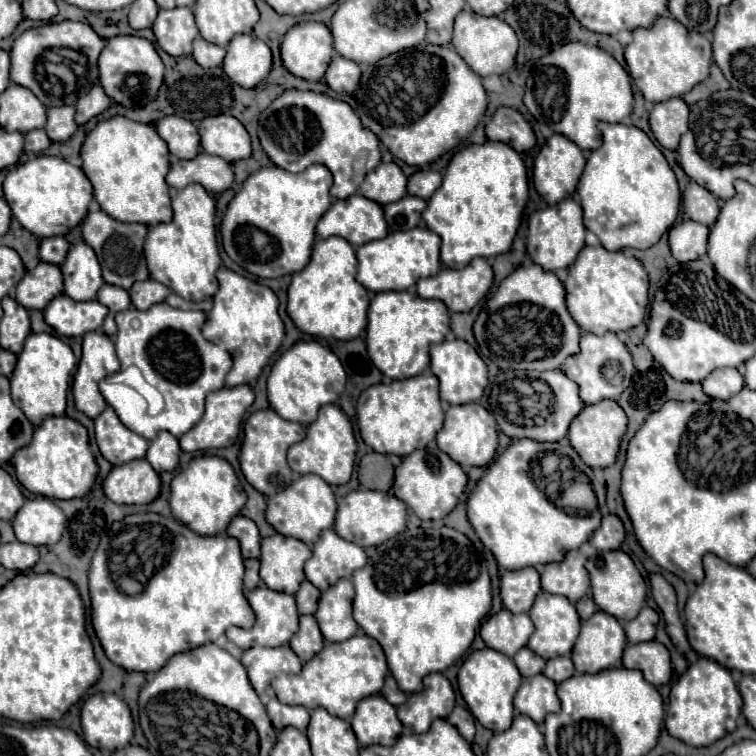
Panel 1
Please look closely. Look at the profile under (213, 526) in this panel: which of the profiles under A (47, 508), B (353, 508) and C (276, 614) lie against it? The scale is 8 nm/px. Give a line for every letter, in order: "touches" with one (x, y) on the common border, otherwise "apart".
A: apart
B: apart
C: apart

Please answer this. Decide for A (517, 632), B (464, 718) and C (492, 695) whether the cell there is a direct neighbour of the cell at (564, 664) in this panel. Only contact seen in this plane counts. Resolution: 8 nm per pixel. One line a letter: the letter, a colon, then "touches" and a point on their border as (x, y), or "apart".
A: apart
B: apart
C: apart

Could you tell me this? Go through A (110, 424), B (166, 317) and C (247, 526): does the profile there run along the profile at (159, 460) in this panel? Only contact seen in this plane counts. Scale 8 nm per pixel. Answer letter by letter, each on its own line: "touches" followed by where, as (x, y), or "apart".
A: touches (147, 449)
B: touches (165, 430)
C: apart

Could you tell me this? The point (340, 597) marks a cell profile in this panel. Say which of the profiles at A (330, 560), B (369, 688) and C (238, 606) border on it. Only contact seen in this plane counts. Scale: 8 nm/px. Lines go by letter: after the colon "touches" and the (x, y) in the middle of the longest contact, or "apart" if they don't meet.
A: touches (335, 583)
B: touches (342, 640)
C: apart

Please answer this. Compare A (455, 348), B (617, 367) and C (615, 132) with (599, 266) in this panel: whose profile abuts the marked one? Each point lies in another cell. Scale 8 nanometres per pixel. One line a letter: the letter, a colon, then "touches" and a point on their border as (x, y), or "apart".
A: apart
B: touches (602, 334)
C: touches (612, 250)

